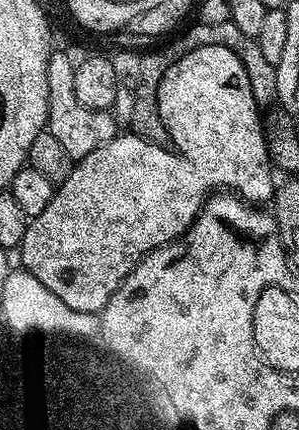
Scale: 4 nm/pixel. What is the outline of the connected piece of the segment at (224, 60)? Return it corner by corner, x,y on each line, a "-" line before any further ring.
231,45
194,48
167,68
157,86
162,124
168,130
175,151
192,162
196,170
196,174
190,174
192,180
176,180
176,176
172,176
172,180
162,180
166,172
144,172
146,168
138,168
140,172
136,172
136,168
124,168
124,160
116,160
116,144
112,148
106,144
79,159
70,176
56,186
56,195
50,200
46,212
29,221
26,236
18,247
19,265
38,276
38,280
42,280
62,304
74,308
74,312
99,314
140,259
179,238
192,226
213,192
231,192
249,204
273,201
274,163
268,157
266,126
263,121
260,123
252,78
243,60
233,50

